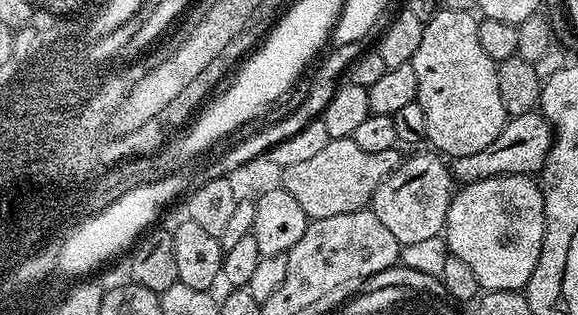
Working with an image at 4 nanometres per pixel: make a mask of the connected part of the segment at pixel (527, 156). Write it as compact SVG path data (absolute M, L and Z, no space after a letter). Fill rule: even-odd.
M538 110L508 118L501 133L497 133L494 141L490 145L485 145L485 149L481 149L481 153L472 153L469 157L454 160L454 178L460 184L466 185L498 175L534 176L543 170L552 138L551 124Z

